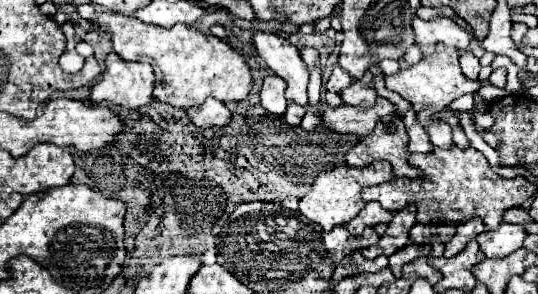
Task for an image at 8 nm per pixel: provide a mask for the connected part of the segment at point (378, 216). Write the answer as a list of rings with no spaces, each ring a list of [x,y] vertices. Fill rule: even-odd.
[[[369,202],[369,204],[365,206],[365,210],[363,210],[359,216],[363,218],[365,226],[371,226],[371,228],[373,228],[375,224],[381,224],[381,222],[389,224],[389,222],[393,220],[393,214],[387,212],[387,210],[383,210],[377,202]]]

